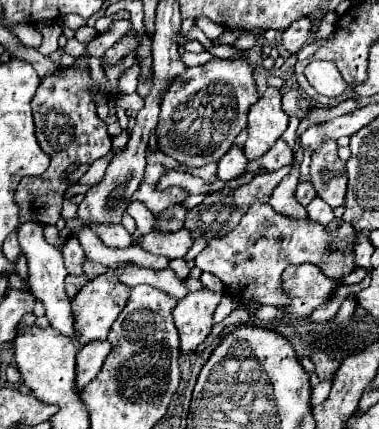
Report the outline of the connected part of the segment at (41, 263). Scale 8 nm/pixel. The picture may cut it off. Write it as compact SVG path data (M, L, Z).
M25 221L25 223L19 225L18 242L21 245L21 251L27 257L27 263L29 263L29 287L33 291L33 295L43 301L45 317L49 319L53 329L57 329L61 335L71 337L75 341L77 339L75 317L73 317L73 311L71 311L71 299L69 299L69 295L65 293L65 287L63 287L63 279L65 279L67 271L63 267L61 251L55 245L45 241L43 225L31 223L31 221Z

